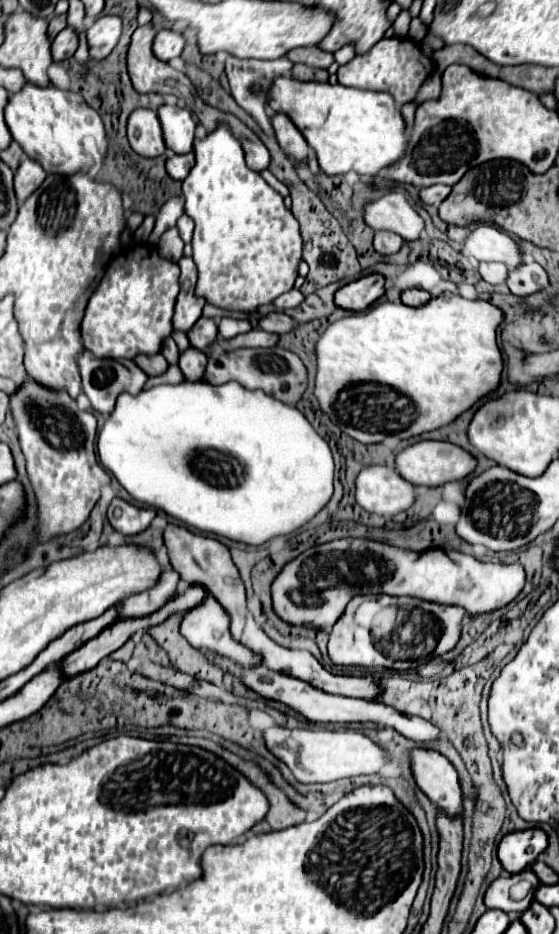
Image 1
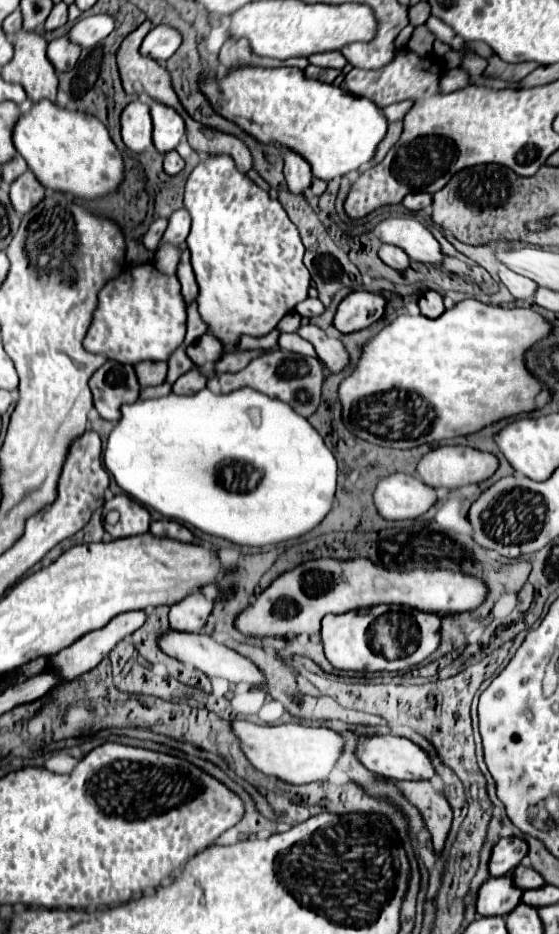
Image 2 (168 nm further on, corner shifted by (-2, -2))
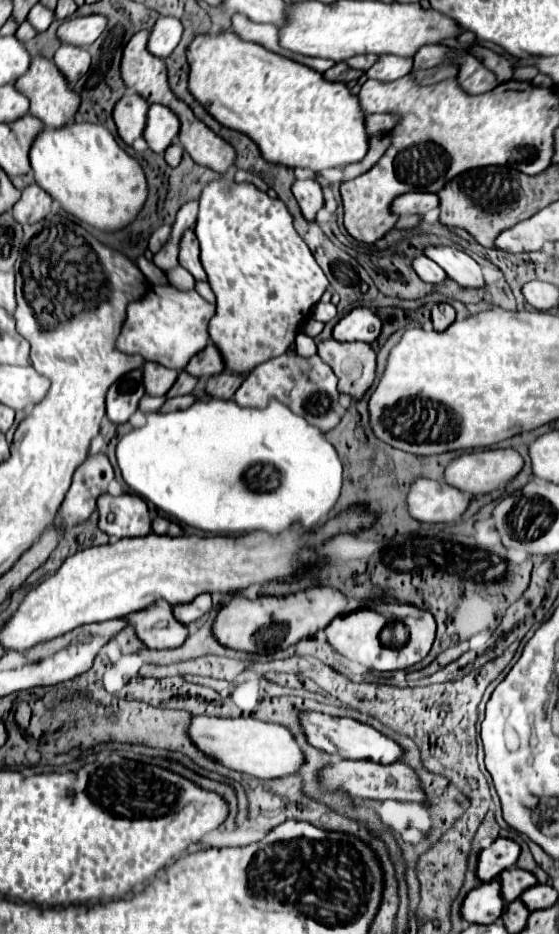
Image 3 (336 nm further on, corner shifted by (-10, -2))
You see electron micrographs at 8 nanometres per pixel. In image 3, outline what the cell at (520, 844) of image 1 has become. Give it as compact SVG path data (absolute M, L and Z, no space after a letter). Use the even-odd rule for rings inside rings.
M495 839L491 847L481 849L479 859L477 859L477 877L481 883L491 881L499 875L501 869L509 869L511 865L517 863L519 855L519 845L511 839Z

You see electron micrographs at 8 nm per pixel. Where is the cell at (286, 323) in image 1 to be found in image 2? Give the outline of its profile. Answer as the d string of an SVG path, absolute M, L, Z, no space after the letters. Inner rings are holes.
M301 325L297 329L297 335L301 335L303 339L307 339L315 351L317 351L317 357L327 365L327 369L331 371L343 371L345 365L347 365L347 353L341 345L339 339L333 339L329 337L325 331L321 331L319 327L315 325Z

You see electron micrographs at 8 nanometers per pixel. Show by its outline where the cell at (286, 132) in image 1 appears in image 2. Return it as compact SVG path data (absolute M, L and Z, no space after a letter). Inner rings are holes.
M281 147L281 155L285 161L285 179L291 191L305 191L311 185L311 165L295 151Z

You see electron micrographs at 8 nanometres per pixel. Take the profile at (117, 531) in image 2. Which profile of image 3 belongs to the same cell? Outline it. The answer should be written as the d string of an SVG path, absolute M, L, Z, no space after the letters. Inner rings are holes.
M103 493L97 499L97 511L99 511L99 529L107 535L115 537L143 537L151 531L151 515L147 509L147 503L133 493L123 495L109 495ZM113 513L115 519L109 523L107 515Z

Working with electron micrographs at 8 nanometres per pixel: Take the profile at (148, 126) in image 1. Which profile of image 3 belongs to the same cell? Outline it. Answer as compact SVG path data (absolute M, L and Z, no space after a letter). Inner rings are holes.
M127 91L113 107L113 121L117 125L119 137L131 145L135 139L143 137L145 129L145 115L147 115L149 103L137 95L135 91Z

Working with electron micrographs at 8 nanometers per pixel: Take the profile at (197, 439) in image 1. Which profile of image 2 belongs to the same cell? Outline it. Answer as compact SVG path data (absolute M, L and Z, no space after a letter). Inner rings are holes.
M241 387L241 389L231 391L227 395L223 395L223 393L215 395L209 389L203 389L195 395L169 393L165 397L137 399L135 403L123 405L121 419L117 421L117 425L109 433L107 447L103 451L103 461L105 461L105 467L111 471L111 475L115 477L117 485L123 491L127 491L135 501L139 501L141 505L149 505L155 511L159 511L163 517L181 521L181 523L191 525L203 533L223 537L231 543L249 545L249 547L263 547L263 545L271 545L271 543L281 543L281 541L297 539L297 537L309 533L331 511L333 497L335 497L335 483L337 483L337 461L335 461L333 453L329 451L329 447L325 445L323 437L311 427L311 423L305 417L297 415L287 403L271 399L271 397L267 397L255 389L249 389L249 387Z

